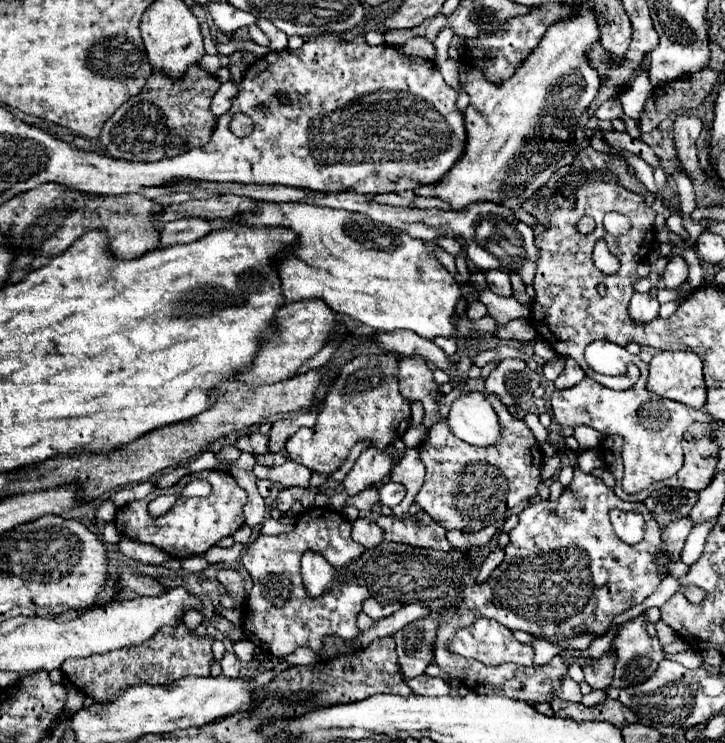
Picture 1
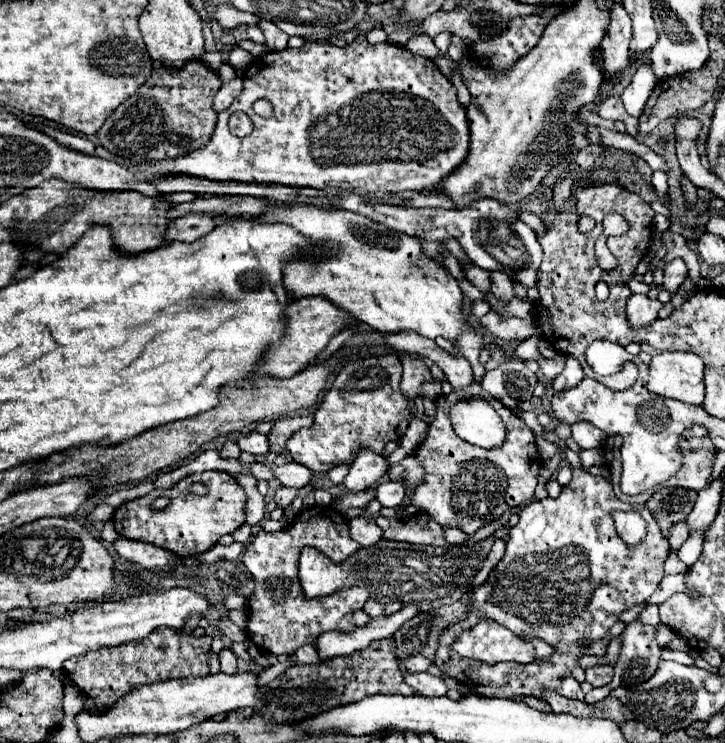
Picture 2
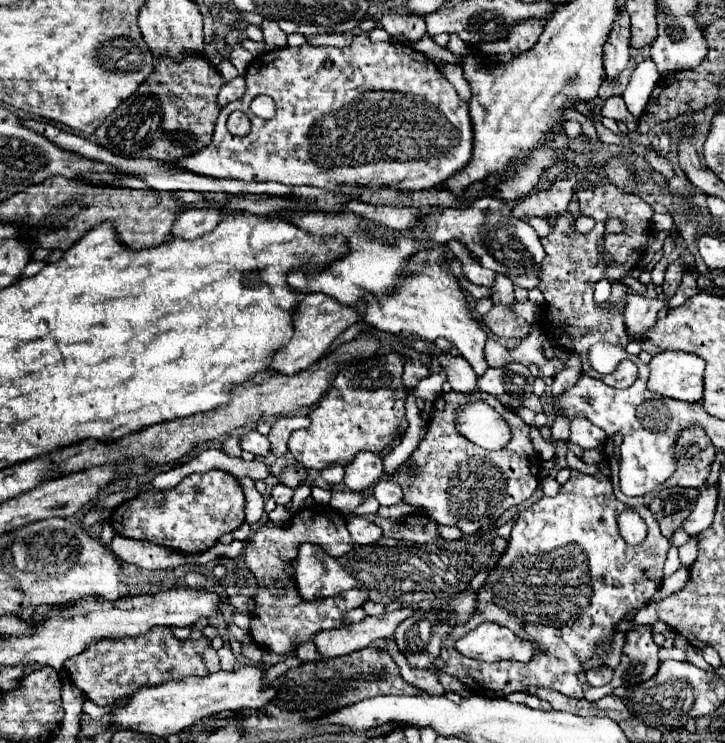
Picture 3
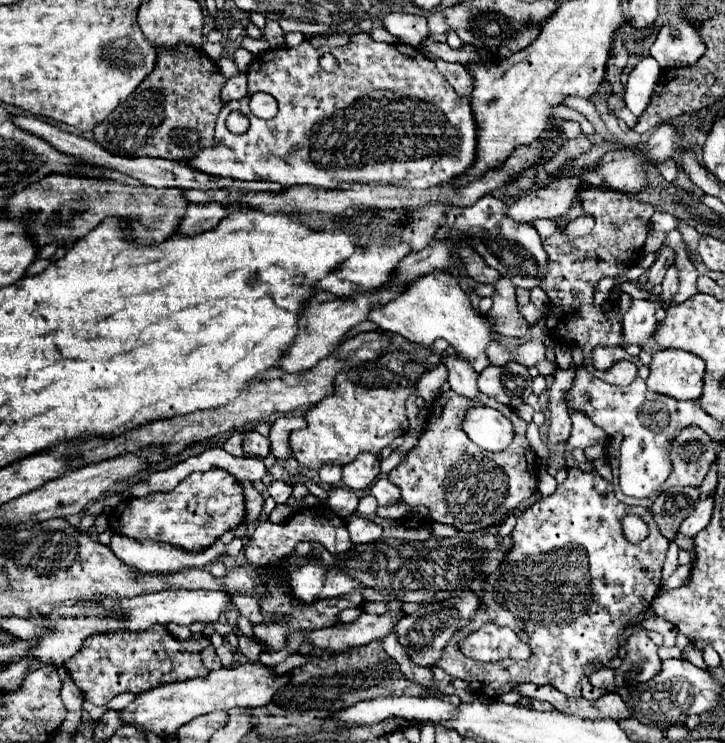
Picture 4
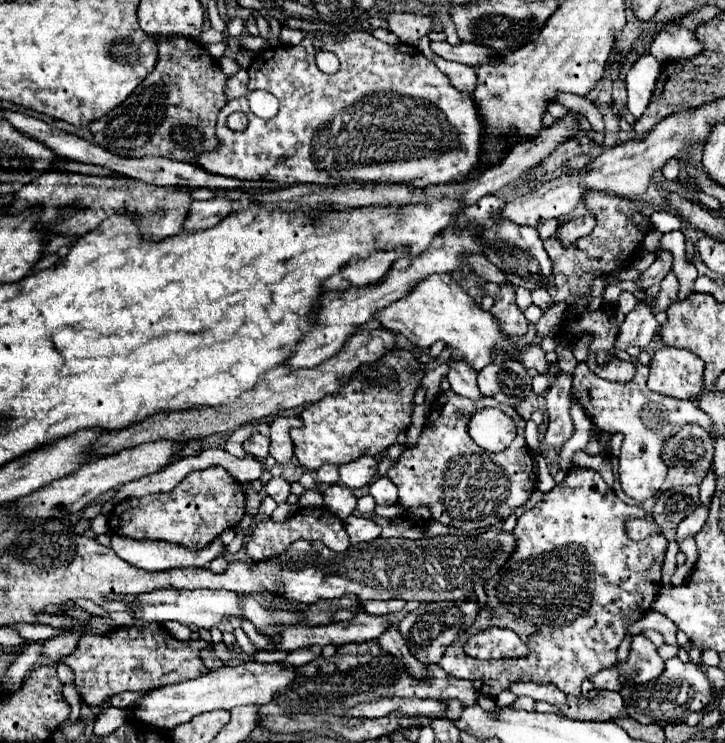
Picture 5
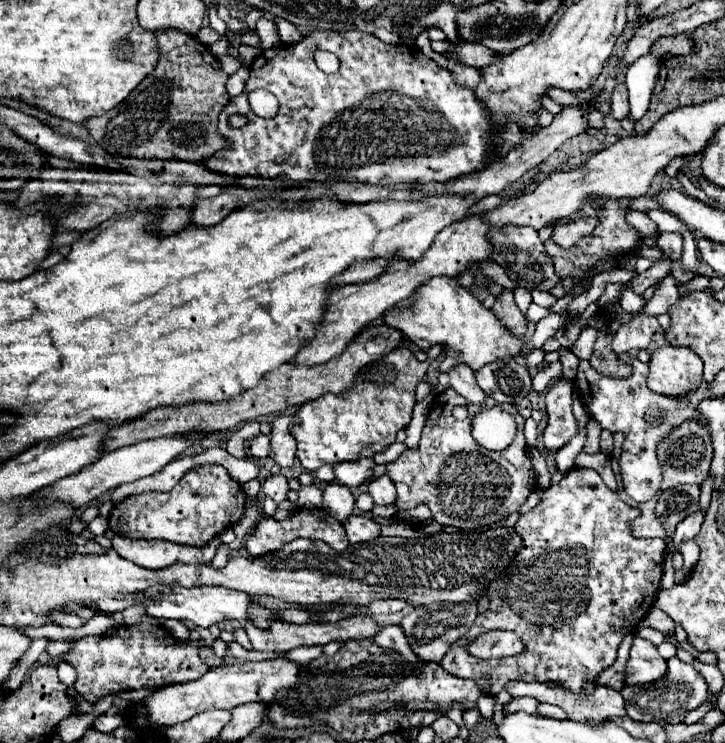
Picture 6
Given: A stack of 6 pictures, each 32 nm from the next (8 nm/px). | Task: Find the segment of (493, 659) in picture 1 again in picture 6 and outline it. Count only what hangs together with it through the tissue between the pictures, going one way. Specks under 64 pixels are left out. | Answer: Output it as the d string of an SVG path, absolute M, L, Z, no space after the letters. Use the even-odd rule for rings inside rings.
M488 632L488 634L482 634L468 648L468 652L472 652L474 656L478 656L482 660L514 656L514 654L518 654L522 650L524 650L524 644L512 632Z

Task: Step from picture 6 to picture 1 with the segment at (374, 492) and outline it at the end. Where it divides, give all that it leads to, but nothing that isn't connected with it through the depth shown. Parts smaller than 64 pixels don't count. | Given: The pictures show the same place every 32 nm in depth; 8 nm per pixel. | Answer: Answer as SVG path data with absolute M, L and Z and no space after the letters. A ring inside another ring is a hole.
M392 480L382 482L378 488L380 488L380 492L378 492L380 494L380 504L390 506L390 508L398 506L402 502L404 494L406 494L404 484L398 484L398 482L392 482Z

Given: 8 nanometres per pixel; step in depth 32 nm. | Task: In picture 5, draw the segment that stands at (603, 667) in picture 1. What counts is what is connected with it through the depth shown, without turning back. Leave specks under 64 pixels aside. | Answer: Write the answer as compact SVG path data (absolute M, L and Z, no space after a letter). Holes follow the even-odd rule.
M618 656L618 664L612 666L612 668L606 668L602 672L598 672L596 676L592 676L592 684L596 688L608 688L608 690L620 690L622 684L620 684L620 664L622 660L628 658L628 656Z

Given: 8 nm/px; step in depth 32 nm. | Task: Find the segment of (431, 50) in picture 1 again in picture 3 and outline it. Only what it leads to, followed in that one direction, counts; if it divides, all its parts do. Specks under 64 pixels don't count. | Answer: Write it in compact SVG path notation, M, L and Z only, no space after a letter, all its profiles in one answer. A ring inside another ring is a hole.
M422 36L422 40L418 44L414 44L412 48L418 50L418 52L422 52L422 54L426 54L430 60L444 60L444 62L456 64L456 62L462 62L466 58L466 54L460 54L460 56L458 54L452 54L448 50L448 46L436 44L430 36Z

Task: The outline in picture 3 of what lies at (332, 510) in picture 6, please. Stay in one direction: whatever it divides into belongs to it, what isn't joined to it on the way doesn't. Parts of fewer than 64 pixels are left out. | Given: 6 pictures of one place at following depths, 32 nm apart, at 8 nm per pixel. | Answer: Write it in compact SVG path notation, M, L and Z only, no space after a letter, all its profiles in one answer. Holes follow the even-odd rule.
M336 490L336 492L332 492L330 508L334 512L340 512L340 516L350 516L362 500L364 500L364 494L356 494L356 492L350 492L350 490L346 490L346 492Z

